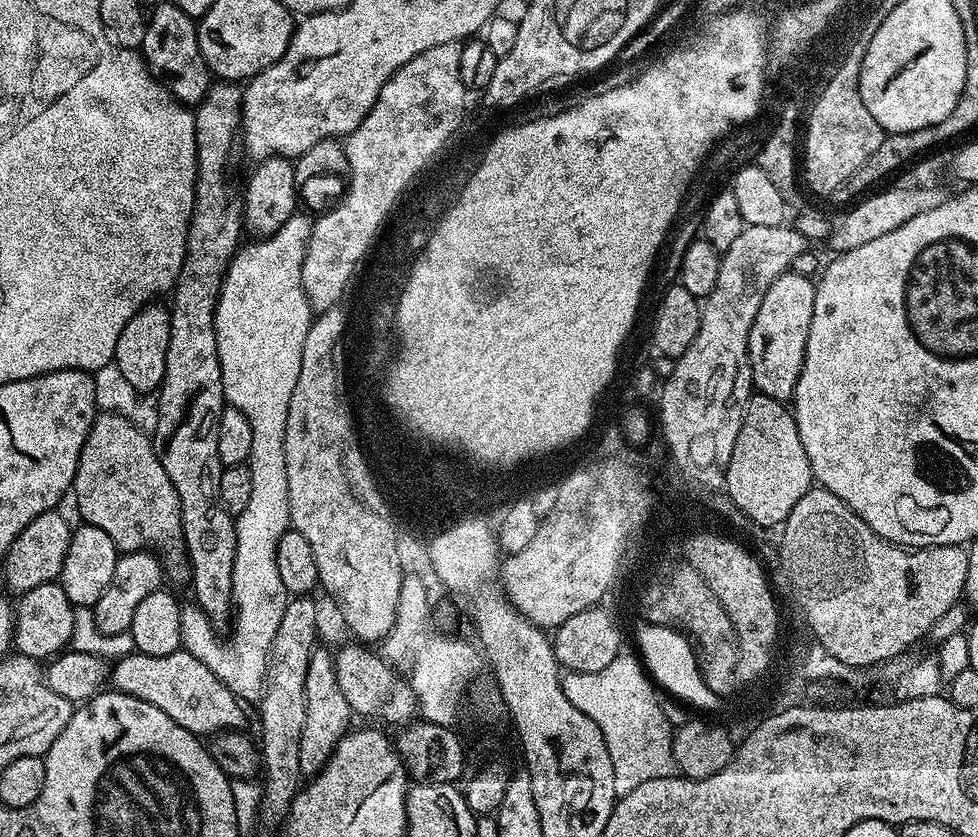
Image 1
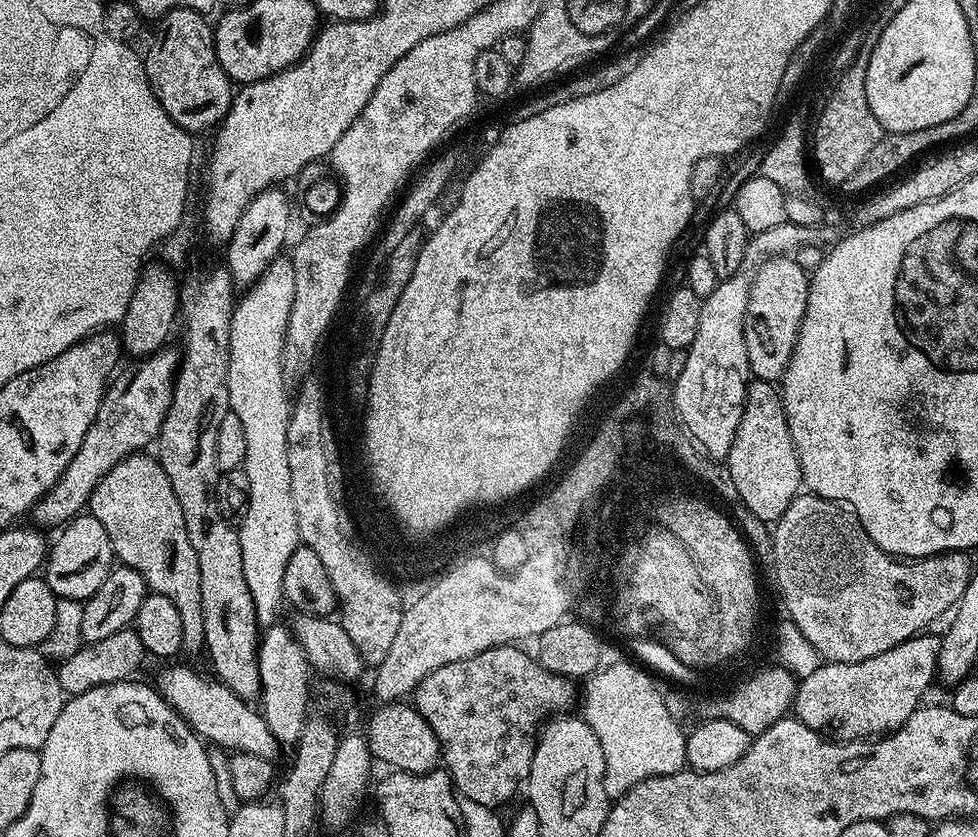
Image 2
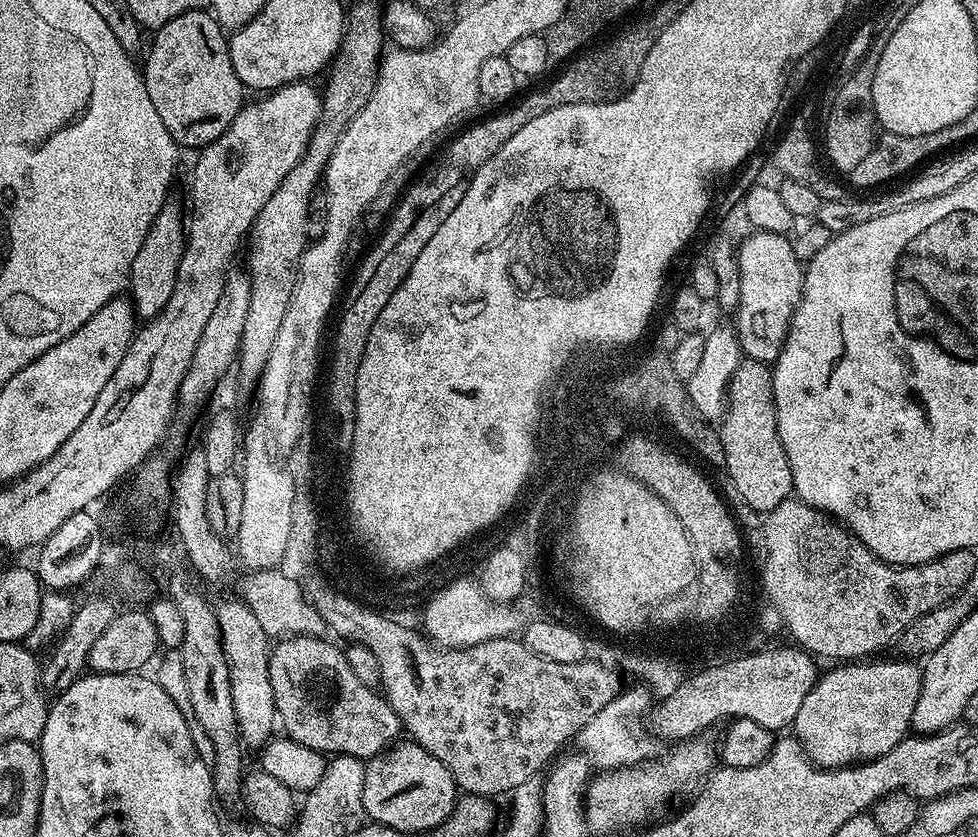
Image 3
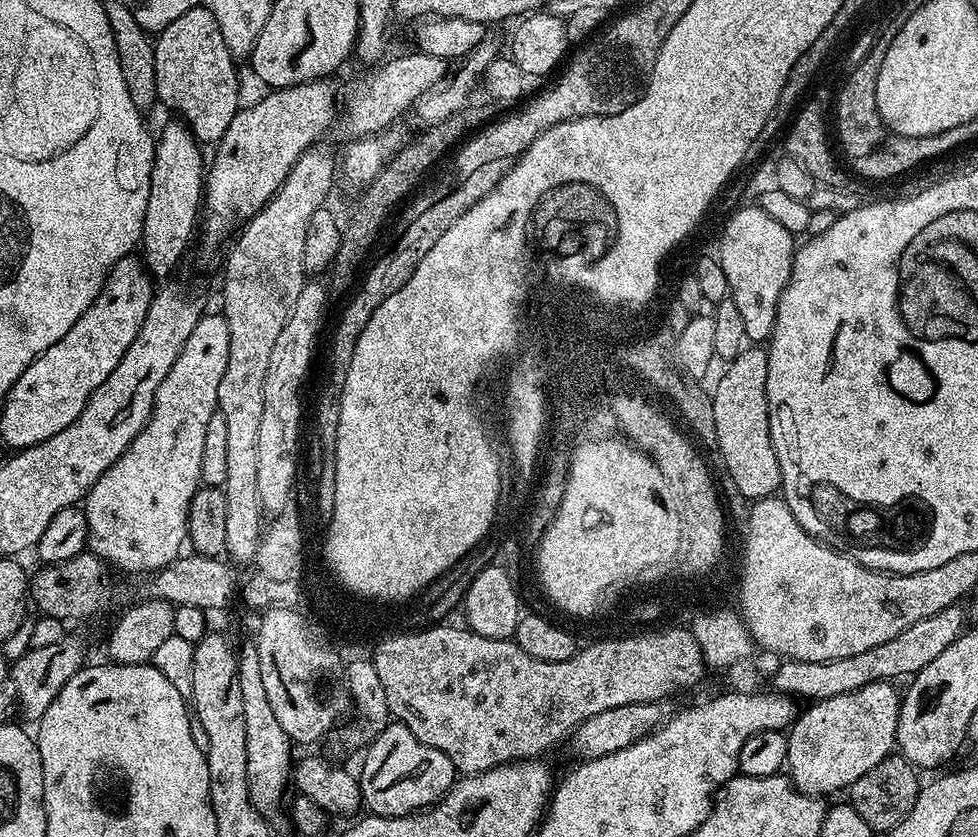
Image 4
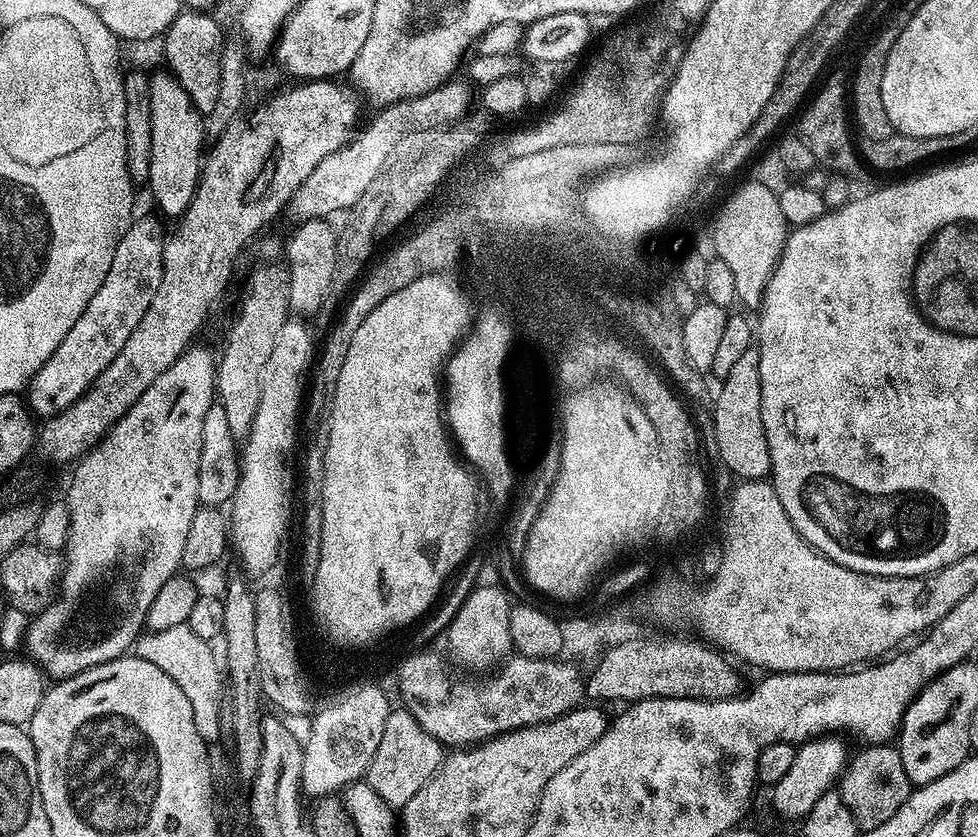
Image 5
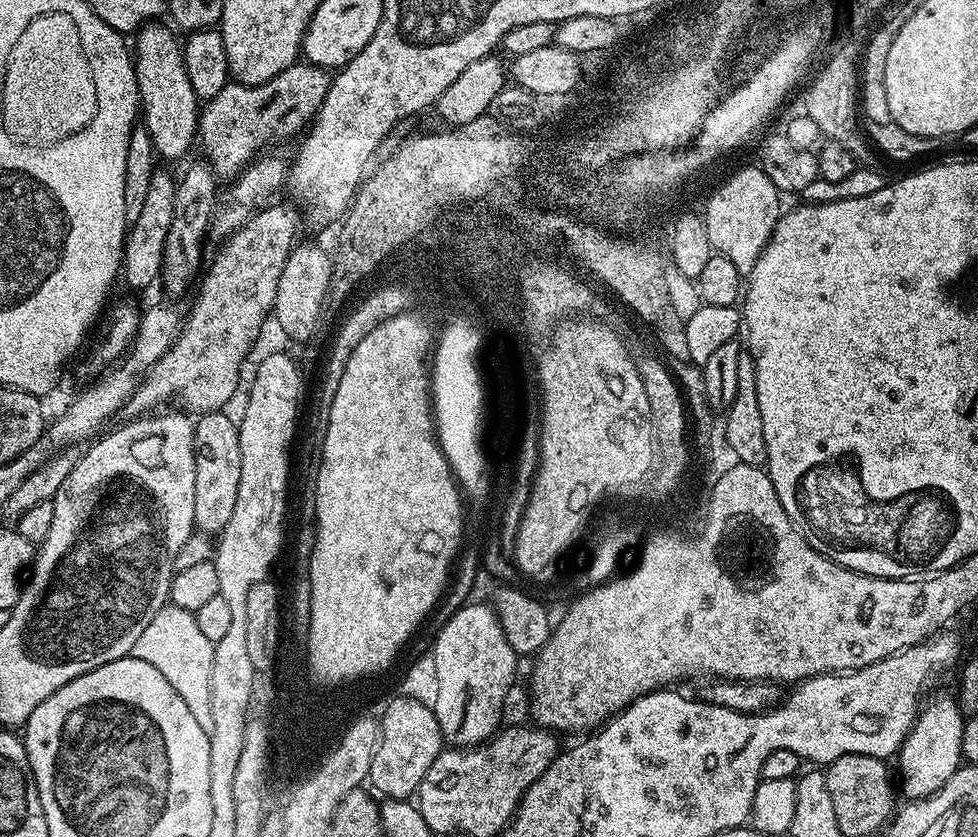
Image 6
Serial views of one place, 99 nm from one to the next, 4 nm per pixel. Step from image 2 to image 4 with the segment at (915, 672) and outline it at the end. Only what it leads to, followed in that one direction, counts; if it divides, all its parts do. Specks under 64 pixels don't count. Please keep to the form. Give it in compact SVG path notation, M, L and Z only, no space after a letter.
M879 680L862 686L853 692L831 696L807 705L808 709L797 715L794 723L787 729L788 763L787 775L792 784L807 796L828 797L830 792L847 790L866 770L872 770L878 762L893 755L896 748L896 719L900 713L901 693L896 692L895 683Z

